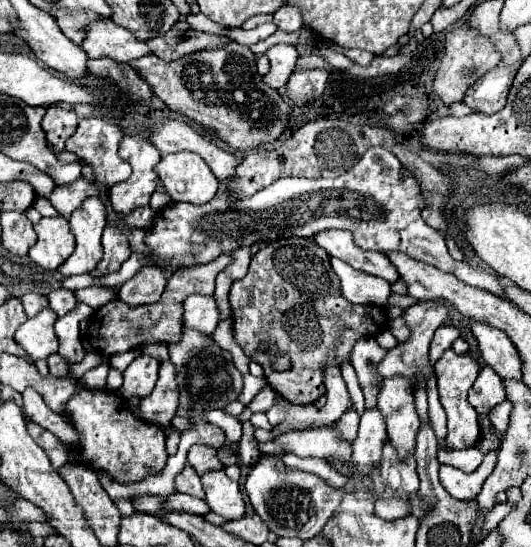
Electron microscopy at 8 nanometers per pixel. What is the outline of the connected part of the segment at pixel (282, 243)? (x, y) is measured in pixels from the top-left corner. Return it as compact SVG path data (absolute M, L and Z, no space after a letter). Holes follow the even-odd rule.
M288 237L276 239L260 247L260 251L252 257L250 269L246 277L238 279L230 287L230 307L234 315L234 339L244 349L244 353L264 367L266 379L270 387L290 401L292 405L308 405L314 403L320 395L324 395L322 385L322 369L324 363L334 357L340 363L350 359L350 351L358 337L374 337L386 329L386 315L384 307L366 307L366 305L352 305L342 299L338 277L330 267L328 253L318 247L312 239L302 237ZM278 355L288 355L292 367L288 371L276 371L272 361Z

